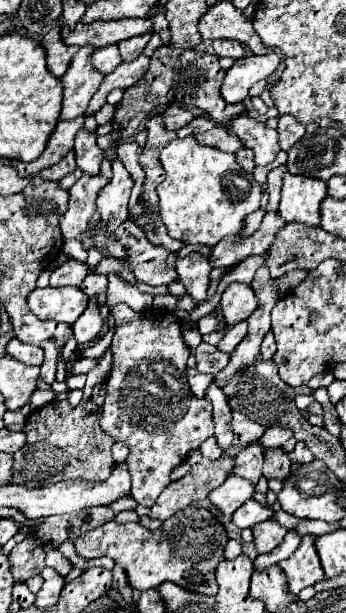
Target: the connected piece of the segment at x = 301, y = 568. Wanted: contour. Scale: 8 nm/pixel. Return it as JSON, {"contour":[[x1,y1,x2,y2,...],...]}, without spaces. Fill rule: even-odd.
{"contour":[[304,536,298,550,290,558,282,560,278,566,286,574,292,594,298,594,302,588,314,586,316,582,326,578,318,552,314,548,314,536]]}

